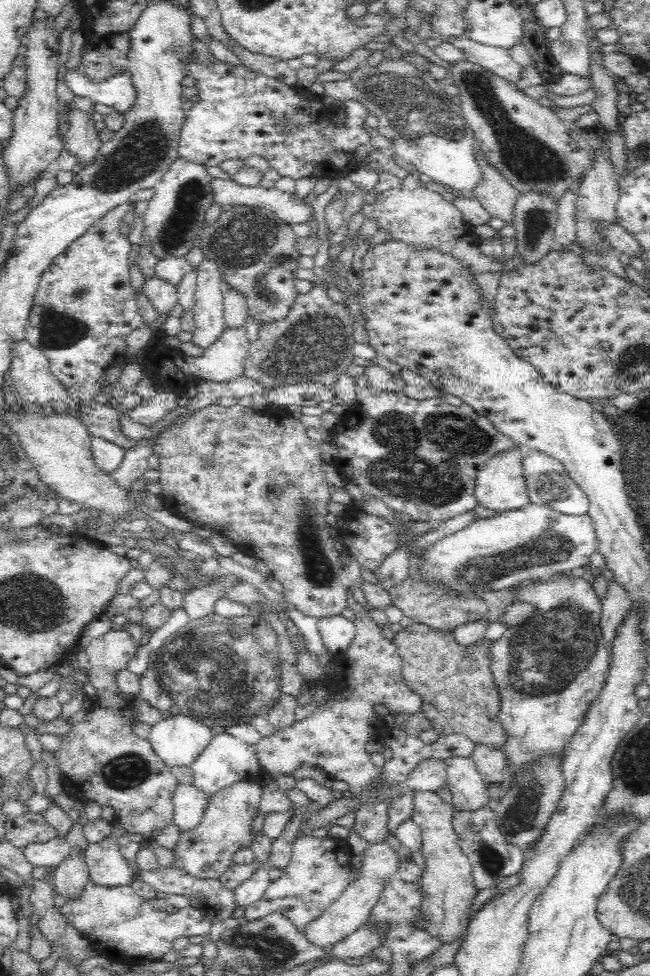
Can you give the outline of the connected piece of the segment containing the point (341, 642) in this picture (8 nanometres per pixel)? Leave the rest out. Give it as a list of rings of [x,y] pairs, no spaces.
[[[349,613],[336,616],[318,616],[317,625],[324,646],[335,657],[341,656],[348,650],[356,634],[356,625],[354,625],[353,617]]]

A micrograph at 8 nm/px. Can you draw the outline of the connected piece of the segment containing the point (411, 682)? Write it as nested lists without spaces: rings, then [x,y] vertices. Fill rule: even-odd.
[[[410,623],[393,638],[402,657],[405,683],[423,700],[421,713],[442,736],[462,734],[474,743],[484,743],[504,752],[505,731],[500,723],[500,691],[489,667],[492,641],[482,637],[470,646],[458,644],[450,631]]]

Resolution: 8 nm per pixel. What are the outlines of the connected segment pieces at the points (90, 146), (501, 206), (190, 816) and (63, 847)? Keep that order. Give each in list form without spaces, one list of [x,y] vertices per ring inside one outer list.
[[[76,96],[72,104],[74,108],[69,111],[69,128],[65,134],[61,136],[61,143],[63,149],[66,149],[69,154],[76,158],[80,164],[92,164],[94,158],[98,154],[99,148],[102,146],[102,141],[99,139],[96,128],[94,127],[95,121],[91,117],[94,111],[94,102],[89,98]]]
[[[476,143],[474,144],[474,155],[476,155],[476,161],[482,173],[482,182],[472,190],[474,198],[478,199],[491,218],[498,218],[504,225],[512,225],[518,193],[496,169],[487,163],[480,150],[476,148]]]
[[[178,784],[172,794],[173,824],[181,832],[194,830],[202,821],[204,808],[208,806],[209,797],[190,784]]]
[[[58,837],[48,842],[28,844],[22,850],[32,865],[56,868],[70,856],[71,845],[64,837]]]

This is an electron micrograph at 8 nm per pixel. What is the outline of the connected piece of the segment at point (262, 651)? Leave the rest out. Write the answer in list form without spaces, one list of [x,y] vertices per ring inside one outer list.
[[[213,611],[210,616],[189,619],[165,640],[164,645],[154,655],[160,687],[178,705],[182,715],[210,729],[215,726],[226,728],[236,724],[249,724],[254,717],[265,716],[282,694],[279,690],[278,639],[267,619],[254,618],[252,615],[221,617]]]

